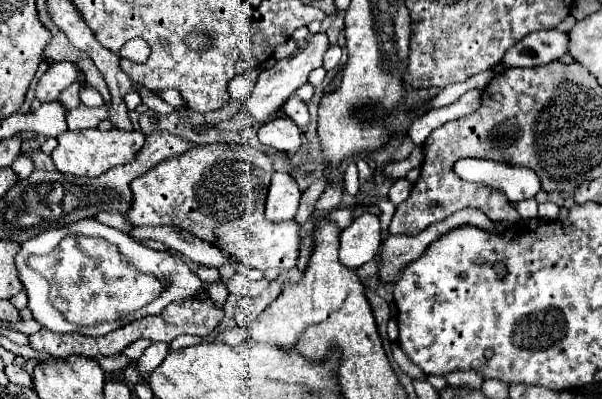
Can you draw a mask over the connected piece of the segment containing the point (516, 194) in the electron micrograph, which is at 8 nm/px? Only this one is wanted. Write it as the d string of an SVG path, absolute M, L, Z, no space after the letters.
M460 159L454 163L454 173L468 183L482 183L506 195L510 203L530 199L540 191L540 179L532 169L510 167L488 159Z

